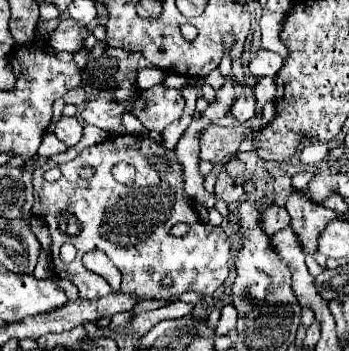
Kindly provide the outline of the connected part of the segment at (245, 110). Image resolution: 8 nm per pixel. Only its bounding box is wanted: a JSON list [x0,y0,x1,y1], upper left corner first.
[232,75,256,121]

